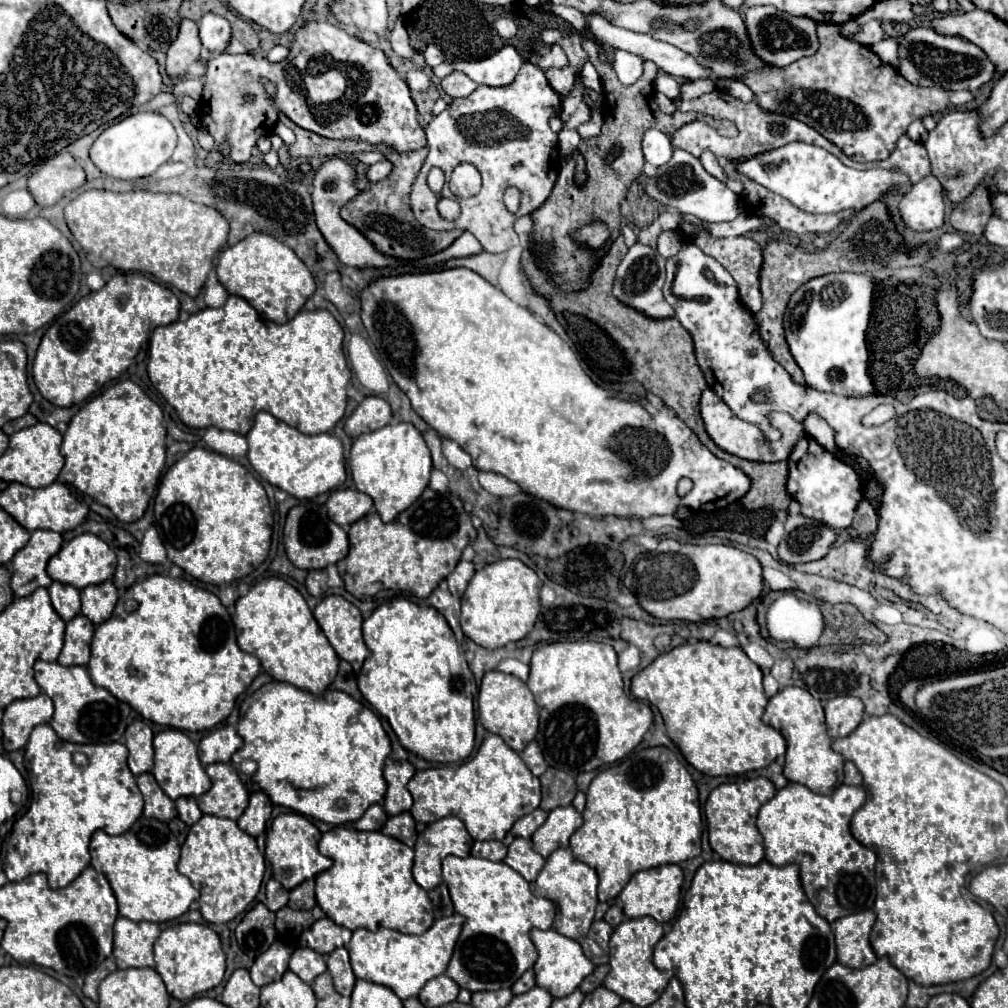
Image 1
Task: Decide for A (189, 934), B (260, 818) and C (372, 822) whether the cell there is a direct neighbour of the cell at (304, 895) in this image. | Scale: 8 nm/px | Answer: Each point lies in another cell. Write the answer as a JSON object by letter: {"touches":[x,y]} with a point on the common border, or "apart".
{"A":"apart","B":"apart","C":"apart"}

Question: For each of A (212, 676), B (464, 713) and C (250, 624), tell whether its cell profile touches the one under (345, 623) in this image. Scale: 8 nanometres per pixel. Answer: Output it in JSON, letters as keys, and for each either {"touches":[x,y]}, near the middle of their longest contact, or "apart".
{"A":"apart","B":{"touches":[365,644]},"C":{"touches":[325,635]}}

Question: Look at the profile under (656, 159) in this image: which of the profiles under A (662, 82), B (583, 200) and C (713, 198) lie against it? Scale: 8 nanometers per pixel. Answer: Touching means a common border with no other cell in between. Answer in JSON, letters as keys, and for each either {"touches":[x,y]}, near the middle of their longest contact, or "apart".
{"A":"apart","B":{"touches":[643,136]},"C":{"touches":[667,161]}}

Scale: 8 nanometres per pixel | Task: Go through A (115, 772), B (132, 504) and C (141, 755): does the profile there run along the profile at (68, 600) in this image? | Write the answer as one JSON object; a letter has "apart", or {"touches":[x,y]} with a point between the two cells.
{"A":"apart","B":"apart","C":"apart"}

